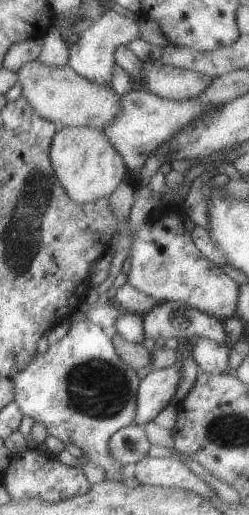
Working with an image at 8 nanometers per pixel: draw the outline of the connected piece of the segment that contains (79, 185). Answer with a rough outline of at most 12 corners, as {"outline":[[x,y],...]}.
{"outline":[[59,127],[49,153],[75,202],[108,198],[128,167],[100,128]]}

